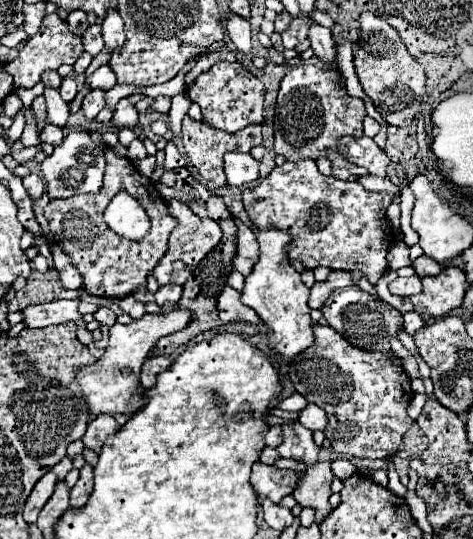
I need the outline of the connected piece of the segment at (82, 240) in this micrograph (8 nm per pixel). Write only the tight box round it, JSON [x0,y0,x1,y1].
[44,146,178,300]

